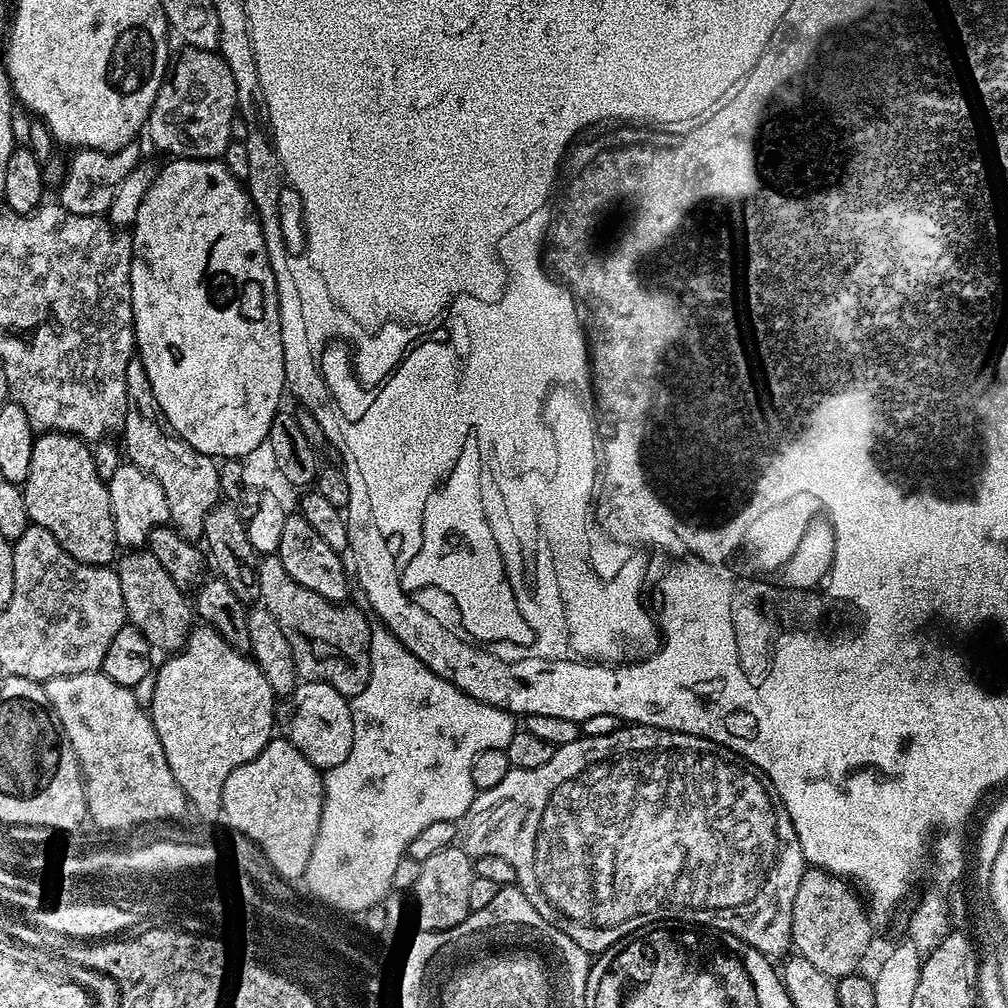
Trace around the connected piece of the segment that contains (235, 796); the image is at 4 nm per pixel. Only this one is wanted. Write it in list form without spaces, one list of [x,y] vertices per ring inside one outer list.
[[[273,738],[250,762],[238,766],[222,790],[222,820],[265,852],[274,872],[287,882],[303,881],[324,805],[324,778],[290,741]]]

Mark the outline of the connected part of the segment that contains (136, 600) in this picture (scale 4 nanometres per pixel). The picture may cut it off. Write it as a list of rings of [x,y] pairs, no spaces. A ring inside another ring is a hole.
[[[128,550],[119,557],[114,568],[118,582],[122,586],[122,602],[127,623],[142,630],[144,637],[152,643],[153,649],[171,654],[180,651],[188,641],[188,634],[194,627],[194,608],[180,588],[166,574],[162,562],[147,550]]]

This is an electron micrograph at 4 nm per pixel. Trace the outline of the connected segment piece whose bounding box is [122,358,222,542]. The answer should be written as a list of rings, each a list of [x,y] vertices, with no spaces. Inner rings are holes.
[[[139,358],[126,366],[126,414],[122,435],[127,459],[138,468],[150,470],[162,486],[171,527],[185,540],[199,541],[204,535],[206,514],[221,499],[222,475],[216,469],[217,461],[213,457],[194,450],[173,432],[158,406],[158,398],[154,398],[154,386],[150,386],[150,378]]]

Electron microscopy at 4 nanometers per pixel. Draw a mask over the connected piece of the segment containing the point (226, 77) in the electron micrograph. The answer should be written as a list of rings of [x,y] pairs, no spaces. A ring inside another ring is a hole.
[[[185,47],[184,53],[180,57],[171,61],[170,67],[165,75],[162,86],[158,90],[158,94],[154,98],[154,102],[150,106],[150,114],[148,115],[148,123],[146,125],[146,136],[152,139],[152,144],[160,152],[165,152],[165,157],[179,158],[182,160],[216,160],[223,157],[226,146],[233,139],[232,133],[232,119],[237,119],[238,105],[236,102],[236,87],[234,86],[234,74],[230,74],[230,66],[226,66],[224,57],[220,55],[219,51],[207,52],[201,48]]]

